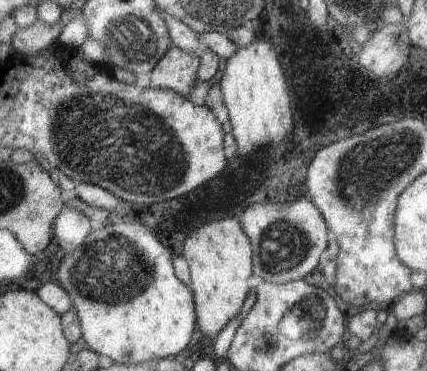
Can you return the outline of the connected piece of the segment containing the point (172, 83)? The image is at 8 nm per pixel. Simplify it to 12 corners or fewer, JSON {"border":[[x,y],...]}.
{"border":[[172,48],[152,70],[150,88],[188,92],[202,56]]}

